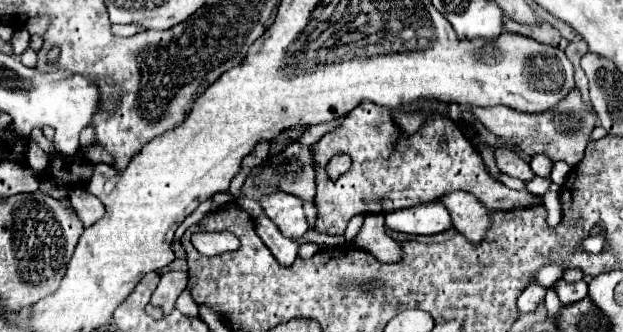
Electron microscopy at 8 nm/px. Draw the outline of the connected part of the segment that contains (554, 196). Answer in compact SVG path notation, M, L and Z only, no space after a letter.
M552 183L551 188L543 195L543 205L548 211L548 217L546 217L546 223L550 227L556 227L562 219L562 211L560 204L560 189L561 186Z

